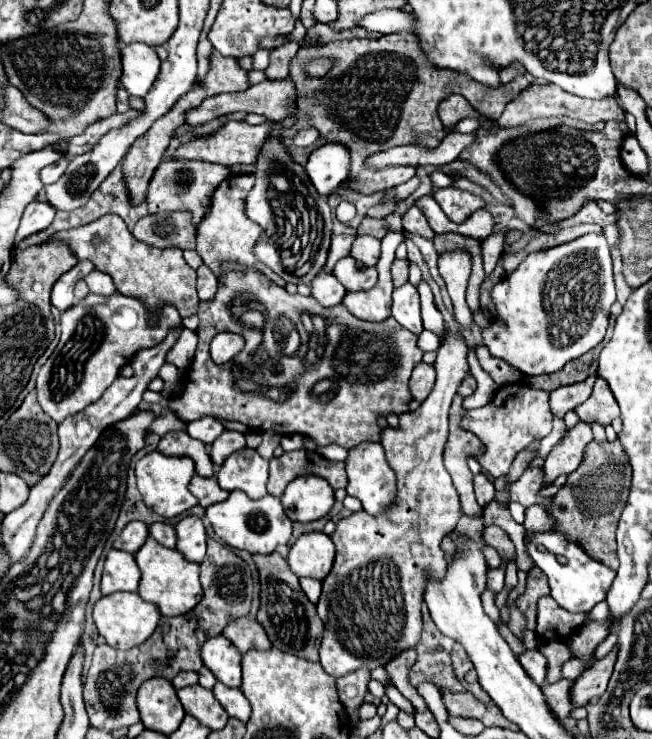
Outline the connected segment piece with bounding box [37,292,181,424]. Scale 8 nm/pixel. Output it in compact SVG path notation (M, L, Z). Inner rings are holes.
M115 292L113 296L89 294L61 314L61 340L37 376L37 398L41 408L61 424L67 416L81 412L103 396L119 370L143 348L161 344L169 330L181 326L173 306L165 306L157 326L149 326L147 308L141 300Z

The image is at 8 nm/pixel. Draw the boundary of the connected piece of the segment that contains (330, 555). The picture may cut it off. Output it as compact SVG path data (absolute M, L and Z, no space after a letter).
M307 532L295 540L295 544L289 550L287 562L293 574L309 576L315 580L323 580L335 558L335 546L331 538L323 532Z

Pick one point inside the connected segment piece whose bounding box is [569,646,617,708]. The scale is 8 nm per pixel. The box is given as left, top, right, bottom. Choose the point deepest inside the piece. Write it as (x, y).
(592, 683)

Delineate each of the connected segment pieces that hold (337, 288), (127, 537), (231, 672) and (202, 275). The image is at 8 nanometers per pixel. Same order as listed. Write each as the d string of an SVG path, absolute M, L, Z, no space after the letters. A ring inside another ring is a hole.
M321 272L319 276L315 276L315 280L311 282L311 296L325 308L329 306L337 306L341 304L343 296L345 296L345 288L343 284L329 272Z
M129 522L125 526L125 530L121 532L121 536L113 542L113 548L129 552L129 554L135 554L145 544L147 538L149 538L147 524L143 524L143 522Z
M213 636L203 644L203 662L219 682L231 688L241 686L241 658L243 654L225 638Z
M203 264L197 268L197 292L201 300L213 300L215 292L217 292L219 280L217 276Z

